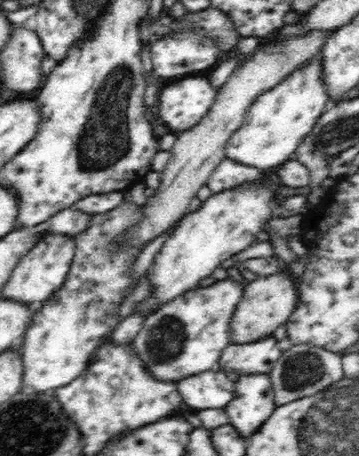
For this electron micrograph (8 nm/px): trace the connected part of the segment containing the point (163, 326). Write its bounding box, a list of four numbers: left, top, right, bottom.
[132,280,243,381]

